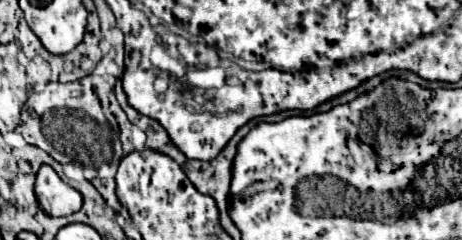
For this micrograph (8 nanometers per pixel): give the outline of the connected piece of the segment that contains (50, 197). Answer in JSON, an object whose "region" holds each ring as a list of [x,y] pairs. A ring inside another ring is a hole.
{"region":[[[41,165],[37,171],[35,195],[41,209],[51,217],[71,215],[81,209],[81,193],[69,187],[49,165]]]}

